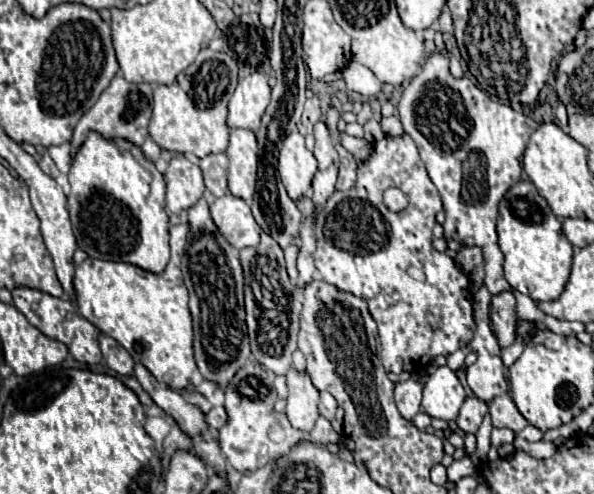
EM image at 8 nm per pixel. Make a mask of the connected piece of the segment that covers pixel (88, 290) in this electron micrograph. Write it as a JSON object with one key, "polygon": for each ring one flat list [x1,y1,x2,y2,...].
{"polygon":[[181,221,169,227,171,247,169,263,161,275,153,275,129,263,113,263,101,259,85,259,75,267,73,287,75,305,83,319,93,323,101,333,121,343,135,363,145,365,151,375,171,389,185,389,191,385,195,371,193,359,193,329,187,307,187,289,181,271,185,253,185,239,189,223]]}

